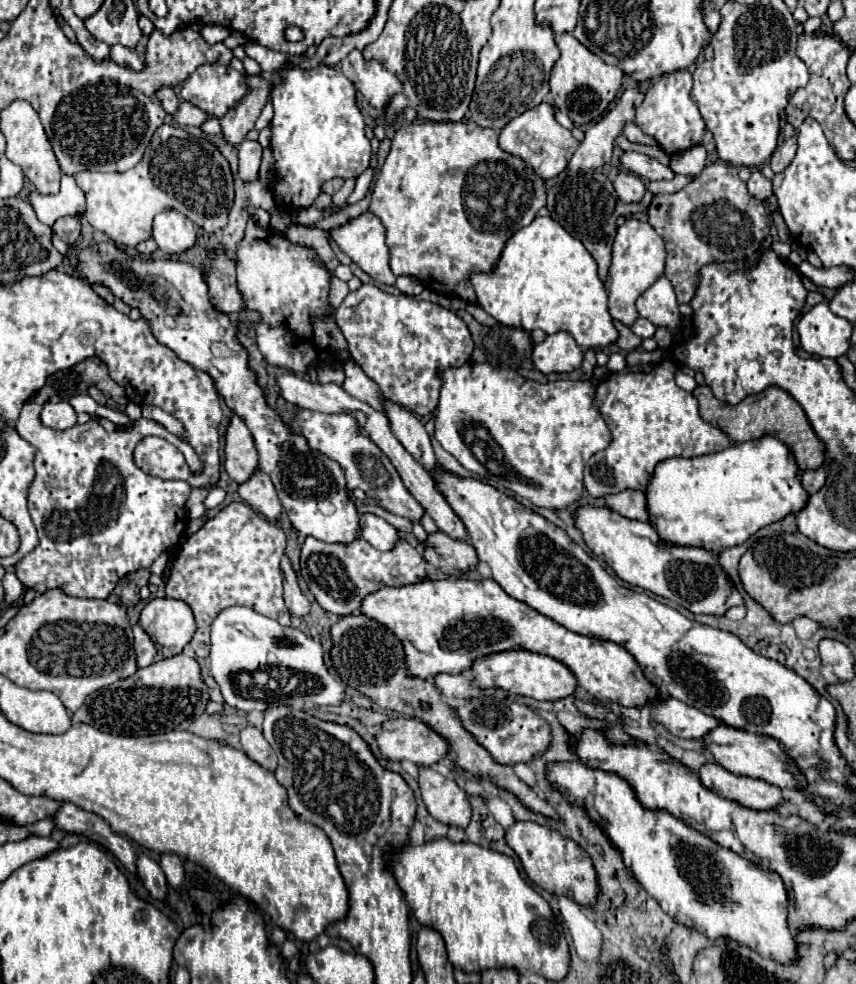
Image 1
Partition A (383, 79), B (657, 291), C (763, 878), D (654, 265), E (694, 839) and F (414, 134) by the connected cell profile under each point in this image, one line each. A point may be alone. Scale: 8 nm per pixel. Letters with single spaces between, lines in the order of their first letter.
A
B
C E
D
F

